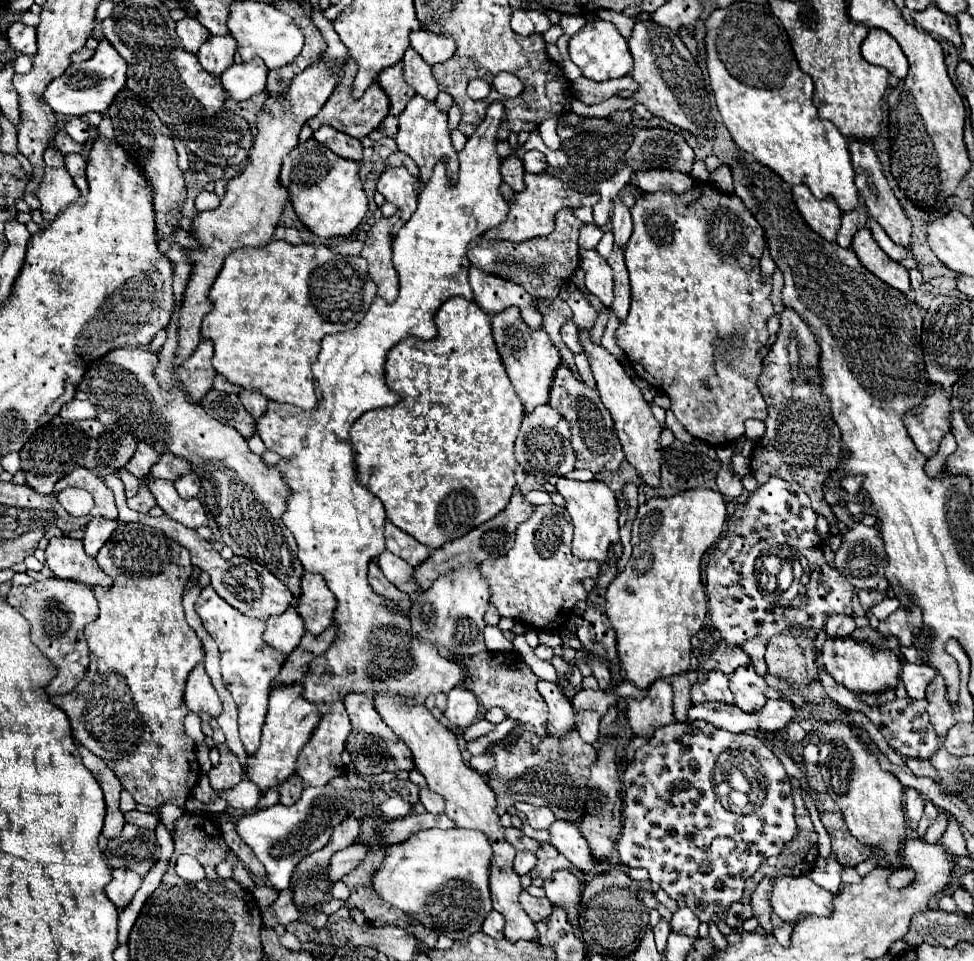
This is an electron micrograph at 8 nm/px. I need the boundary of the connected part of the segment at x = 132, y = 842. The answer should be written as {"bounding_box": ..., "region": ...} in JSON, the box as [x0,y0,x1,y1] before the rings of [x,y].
{"bounding_box":[105,824,159,876],"region":[[[125,824],[121,834],[109,840],[105,858],[111,868],[127,868],[145,876],[159,858],[159,844],[153,830]]]}

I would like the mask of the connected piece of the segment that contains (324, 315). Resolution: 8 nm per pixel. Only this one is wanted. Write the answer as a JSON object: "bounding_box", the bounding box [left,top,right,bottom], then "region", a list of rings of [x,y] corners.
{"bounding_box":[201,240,375,410],"region":[[[271,240],[265,248],[231,252],[209,296],[213,300],[213,310],[203,318],[201,336],[211,338],[215,344],[213,368],[241,388],[253,388],[269,400],[309,410],[317,404],[311,366],[321,350],[321,338],[353,330],[359,320],[363,320],[375,298],[375,282],[361,256],[341,256],[325,244],[293,246],[285,240]]]}

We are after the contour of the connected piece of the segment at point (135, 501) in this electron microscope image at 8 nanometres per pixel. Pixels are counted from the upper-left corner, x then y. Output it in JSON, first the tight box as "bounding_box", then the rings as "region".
{"bounding_box":[127,476,155,512],"region":[[[149,476],[141,478],[141,486],[139,486],[137,496],[127,500],[127,504],[129,504],[129,508],[133,508],[137,512],[149,512],[149,508],[155,506],[155,496],[149,490]]]}

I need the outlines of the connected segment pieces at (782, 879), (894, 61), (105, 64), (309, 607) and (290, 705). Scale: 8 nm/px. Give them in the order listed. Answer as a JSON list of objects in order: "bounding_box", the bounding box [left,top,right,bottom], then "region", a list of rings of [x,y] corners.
[{"bounding_box":[769,876,833,924],"region":[[[777,876],[769,900],[773,912],[789,924],[795,924],[803,912],[829,916],[833,910],[833,896],[809,876]]]},{"bounding_box":[861,28,909,78],"region":[[[871,28],[869,36],[861,44],[861,54],[869,64],[883,66],[897,78],[907,76],[909,64],[907,64],[905,54],[901,52],[895,38],[889,36],[889,32],[885,32],[881,28]]]},{"bounding_box":[43,40,127,116],"region":[[[99,40],[99,46],[87,62],[71,64],[67,72],[59,78],[55,78],[43,94],[43,100],[51,106],[55,114],[63,116],[83,116],[87,112],[105,112],[109,104],[113,102],[115,94],[125,88],[125,74],[127,74],[127,62],[107,44],[107,40]]]},{"bounding_box":[297,574,337,634],"region":[[[303,574],[297,612],[305,620],[305,628],[311,634],[321,634],[333,622],[337,608],[337,600],[333,596],[335,594],[327,588],[319,574]]]},{"bounding_box":[247,684,319,790],"region":[[[287,684],[287,688],[273,688],[269,696],[269,712],[263,724],[261,746],[255,756],[247,760],[249,780],[255,782],[261,790],[287,780],[295,772],[295,762],[303,746],[311,740],[311,732],[319,722],[319,710],[315,704],[303,700],[303,684]]]}]

